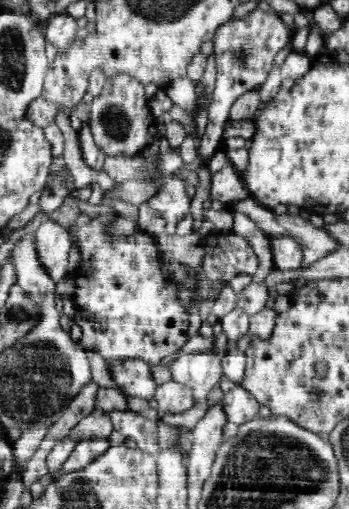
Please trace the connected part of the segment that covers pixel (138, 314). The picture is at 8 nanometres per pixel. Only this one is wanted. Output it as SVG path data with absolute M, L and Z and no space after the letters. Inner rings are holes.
M81 215L76 223L79 231L71 233L71 240L75 235L82 254L81 265L76 273L77 293L72 300L75 305L74 322L83 330L80 345L84 350L86 347L94 348L105 361L138 358L148 365L162 364L180 352L187 342L188 317L174 297L174 284L166 283L159 270L159 254L152 240L134 235L108 237L104 241L100 237L99 228L104 220L104 217L91 220L86 215Z

